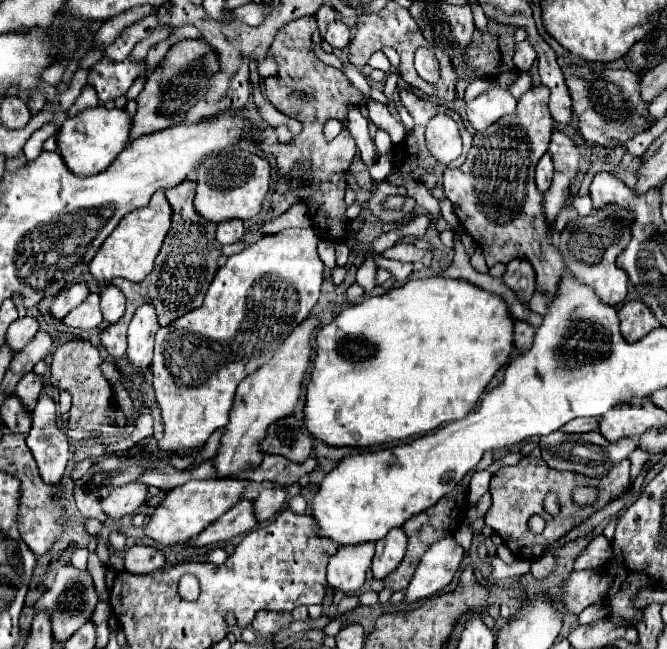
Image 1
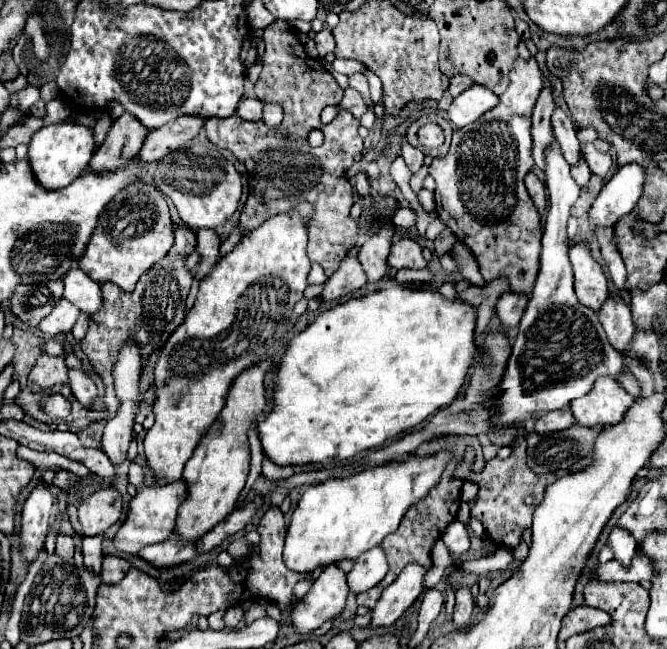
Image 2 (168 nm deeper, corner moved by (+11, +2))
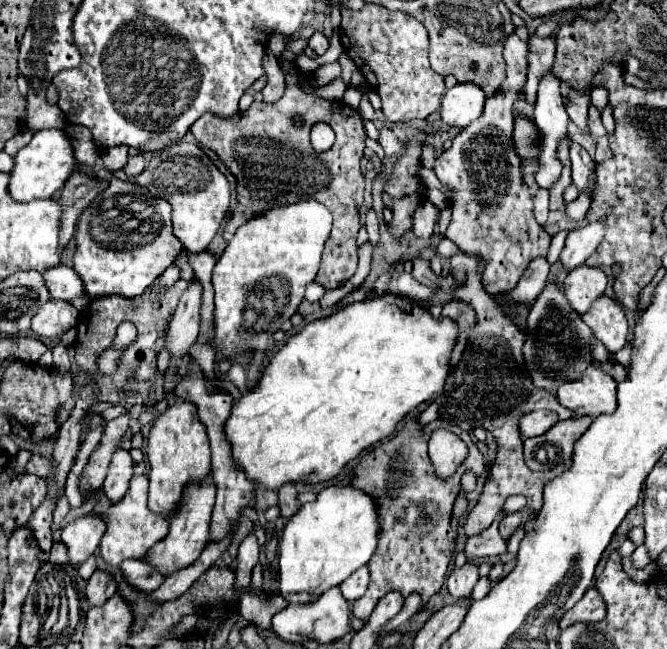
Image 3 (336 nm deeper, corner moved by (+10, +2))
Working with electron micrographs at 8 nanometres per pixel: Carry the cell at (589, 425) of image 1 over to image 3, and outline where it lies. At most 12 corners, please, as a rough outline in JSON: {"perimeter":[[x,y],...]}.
{"perimeter":[[549,410],[525,414],[519,430],[525,438],[541,436],[559,422]]}

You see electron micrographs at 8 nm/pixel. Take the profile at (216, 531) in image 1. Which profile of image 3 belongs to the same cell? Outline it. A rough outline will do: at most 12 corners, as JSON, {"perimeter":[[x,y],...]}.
{"perimeter":[[129,558],[121,564],[125,578],[143,592],[165,580],[147,560]]}

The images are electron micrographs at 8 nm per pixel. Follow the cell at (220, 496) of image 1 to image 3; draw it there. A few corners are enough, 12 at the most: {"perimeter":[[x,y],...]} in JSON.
{"perimeter":[[147,476],[103,516],[101,556],[111,566],[145,558],[169,532],[147,506]]}

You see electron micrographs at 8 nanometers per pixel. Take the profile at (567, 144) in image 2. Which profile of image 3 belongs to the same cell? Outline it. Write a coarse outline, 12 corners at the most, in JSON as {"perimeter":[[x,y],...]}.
{"perimeter":[[571,142],[573,184],[585,190],[593,160],[577,142]]}

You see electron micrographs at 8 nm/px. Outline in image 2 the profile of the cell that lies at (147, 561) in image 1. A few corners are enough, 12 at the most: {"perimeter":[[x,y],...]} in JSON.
{"perimeter":[[104,556],[100,578],[104,584],[120,582],[130,564]]}

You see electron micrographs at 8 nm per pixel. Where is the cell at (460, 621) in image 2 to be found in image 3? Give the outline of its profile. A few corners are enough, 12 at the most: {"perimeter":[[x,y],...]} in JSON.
{"perimeter":[[467,562],[447,578],[449,594],[469,602],[479,580],[477,564]]}

